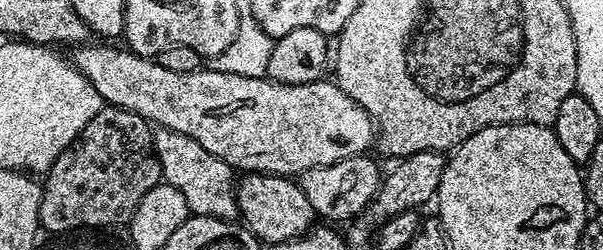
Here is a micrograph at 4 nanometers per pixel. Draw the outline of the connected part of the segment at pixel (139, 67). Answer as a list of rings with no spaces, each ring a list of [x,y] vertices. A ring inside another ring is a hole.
[[[84,43],[74,50],[73,63],[81,71],[81,75],[85,75],[85,79],[89,79],[89,83],[93,83],[93,87],[97,87],[97,95],[101,95],[101,99],[107,105],[116,105],[119,109],[128,109],[137,115],[141,115],[152,126],[161,129],[172,129],[173,131],[181,131],[181,135],[189,135],[189,139],[197,139],[197,143],[201,143],[201,147],[205,147],[205,151],[209,151],[209,155],[217,155],[224,163],[230,165],[232,170],[240,171],[244,174],[248,173],[271,173],[274,177],[294,178],[301,175],[305,171],[309,171],[313,167],[321,167],[322,165],[332,165],[341,159],[349,159],[357,157],[368,152],[367,149],[372,148],[373,142],[377,137],[375,122],[371,120],[371,116],[365,110],[353,103],[353,99],[349,99],[349,95],[345,95],[345,91],[341,91],[341,87],[335,84],[331,79],[320,79],[313,83],[301,83],[300,85],[286,85],[285,83],[277,83],[268,79],[266,76],[259,78],[245,78],[243,75],[226,74],[223,71],[215,71],[210,67],[204,67],[197,71],[168,71],[166,67],[161,67],[158,60],[150,57],[142,57],[131,52],[126,47],[114,49],[114,44],[99,43],[103,45],[91,45],[92,43]]]

